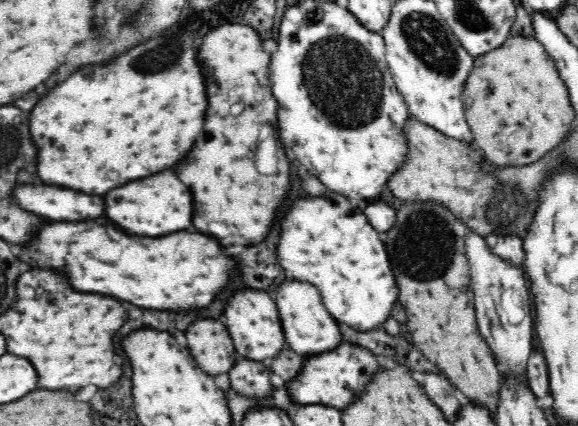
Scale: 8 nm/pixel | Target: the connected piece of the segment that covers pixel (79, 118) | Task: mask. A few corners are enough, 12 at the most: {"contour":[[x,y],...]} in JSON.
{"contour":[[172,27],[40,98],[40,178],[86,194],[178,166],[206,118]]}

